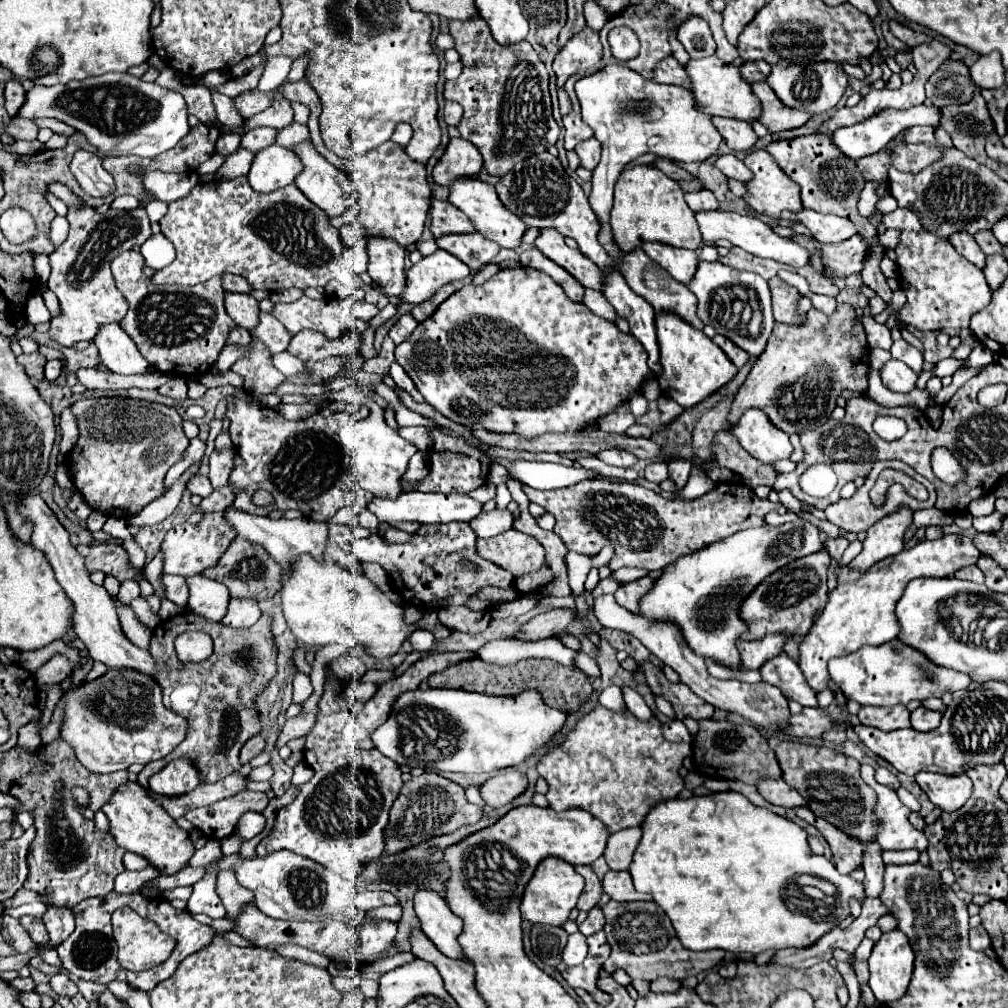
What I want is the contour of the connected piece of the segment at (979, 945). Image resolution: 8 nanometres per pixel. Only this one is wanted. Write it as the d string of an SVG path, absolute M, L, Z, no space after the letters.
M982 926L970 930L970 946L974 950L980 950L980 952L990 948L990 938L988 938L988 934L986 934L986 930Z

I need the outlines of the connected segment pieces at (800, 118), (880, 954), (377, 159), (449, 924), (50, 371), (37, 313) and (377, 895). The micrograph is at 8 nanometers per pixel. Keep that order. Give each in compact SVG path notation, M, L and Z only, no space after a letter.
M762 80L758 84L752 84L752 92L762 104L762 116L758 118L758 122L764 124L770 132L782 132L782 130L798 128L810 118L810 114L806 114L806 112L792 110L792 108L784 106L776 98L774 90Z
M900 930L882 934L876 942L870 964L870 988L882 1002L896 1002L906 994L914 970L914 952Z
M284 80L278 86L278 90L284 94L284 98L302 102L310 108L310 112L312 112L310 120L308 120L310 140L316 146L316 150L330 164L334 164L336 168L346 172L348 178L354 182L354 186L360 194L358 222L364 226L366 236L368 238L390 238L390 240L398 242L400 246L418 242L420 234L424 230L428 208L430 208L430 184L426 178L426 166L418 164L416 160L410 160L404 146L398 146L392 140L388 140L386 144L380 144L378 148L370 150L366 156L354 158L354 160L346 160L346 158L336 156L334 152L328 152L320 138L320 130L318 130L318 116L322 112L322 106L320 106L320 100L318 100L318 94L314 92L314 88L310 88L310 84L306 84L306 80L300 80L300 82Z
M422 890L414 894L414 910L422 924L424 934L438 946L438 950L450 958L464 958L460 944L456 942L462 932L462 920L454 916L438 892Z
M48 360L46 366L44 366L44 372L46 372L46 380L56 380L60 374L62 374L62 362L60 360Z
M34 294L30 298L30 302L26 302L24 316L26 316L26 320L30 324L40 324L40 322L48 322L50 320L50 312L48 312L44 300L40 298L40 294Z
M360 892L356 896L356 902L354 906L360 910L360 912L368 912L372 908L378 908L378 906L384 906L384 904L396 904L398 898L396 896L390 896L390 892Z

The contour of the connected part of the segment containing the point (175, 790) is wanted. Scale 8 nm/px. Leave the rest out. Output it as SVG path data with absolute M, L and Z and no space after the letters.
M180 756L178 760L172 760L170 764L166 764L148 782L150 782L150 790L156 794L178 796L198 786L200 772L194 768L194 764L190 764L190 760L186 760L186 756Z

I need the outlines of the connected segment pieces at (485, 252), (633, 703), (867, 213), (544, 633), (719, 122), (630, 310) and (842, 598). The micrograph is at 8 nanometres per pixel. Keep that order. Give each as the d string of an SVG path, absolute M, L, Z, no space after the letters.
M478 232L440 236L436 238L436 244L438 248L454 254L464 264L468 264L470 270L478 270L480 266L494 262L500 250L498 244L494 244L492 240L486 240L484 236L478 236Z
M626 686L624 688L626 690L626 694L624 694L624 700L626 700L626 706L628 706L628 710L638 718L638 720L642 720L642 722L648 722L654 714L652 714L652 710L646 706L646 702L642 700L642 696L636 692L636 690L632 690L630 686Z
M868 182L866 188L860 192L860 200L858 200L858 212L864 216L864 218L870 218L872 212L874 212L874 206L878 202L878 196L876 196L876 186L878 182Z
M554 608L550 612L544 612L544 614L532 618L516 636L520 640L532 640L532 642L550 638L550 636L562 632L574 618L576 618L576 612L572 612L570 608Z
M712 116L712 120L714 120L714 126L718 128L718 132L722 134L722 138L736 152L750 150L754 146L754 142L758 140L752 126L746 124L744 120L726 120L722 116Z
M604 272L606 280L602 282L602 294L608 302L616 308L620 316L626 316L630 322L630 334L634 334L640 344L648 352L648 366L658 376L660 362L658 362L658 342L656 342L656 326L654 326L654 308L642 300L636 292L630 290L624 276L620 272Z
M946 534L940 540L924 540L914 548L902 550L886 560L874 564L866 572L858 572L850 566L840 566L838 586L828 592L828 602L824 610L816 616L810 632L800 642L798 668L802 670L806 682L814 692L822 692L830 684L828 660L834 656L846 656L862 646L878 646L894 640L898 636L898 618L894 614L894 604L904 592L904 586L914 578L946 578L956 570L976 564L980 552L974 548L972 538L962 534Z

